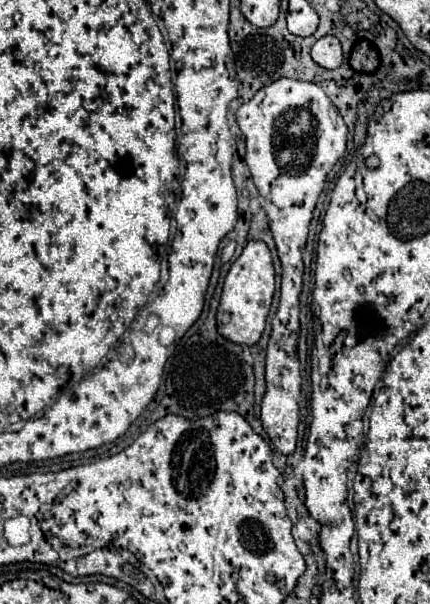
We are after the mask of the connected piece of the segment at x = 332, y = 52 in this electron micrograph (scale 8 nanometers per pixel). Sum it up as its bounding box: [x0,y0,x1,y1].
[311,35,343,69]

